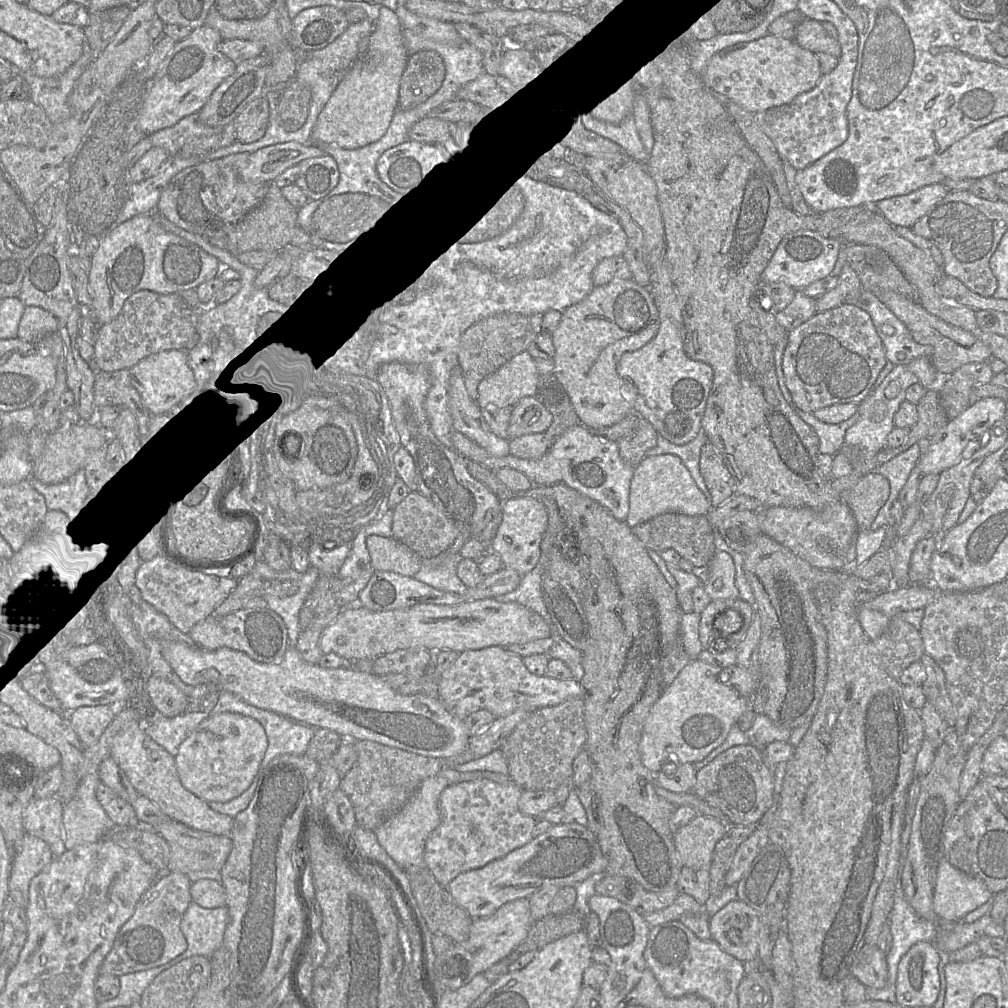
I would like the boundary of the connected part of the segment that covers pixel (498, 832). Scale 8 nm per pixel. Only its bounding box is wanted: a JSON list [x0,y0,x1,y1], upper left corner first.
[424,778,536,887]

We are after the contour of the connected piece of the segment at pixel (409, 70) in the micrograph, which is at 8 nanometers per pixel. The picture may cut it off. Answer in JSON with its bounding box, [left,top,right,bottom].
[398,50,445,110]

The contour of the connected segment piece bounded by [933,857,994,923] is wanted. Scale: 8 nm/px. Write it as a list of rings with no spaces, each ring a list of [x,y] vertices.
[[[945,857],[940,861],[934,888],[933,908],[941,923],[964,921],[968,913],[992,899],[993,896],[994,894],[982,882],[951,865]]]

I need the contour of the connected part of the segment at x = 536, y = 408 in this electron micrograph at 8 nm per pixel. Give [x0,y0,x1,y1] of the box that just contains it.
[508,395,551,438]

